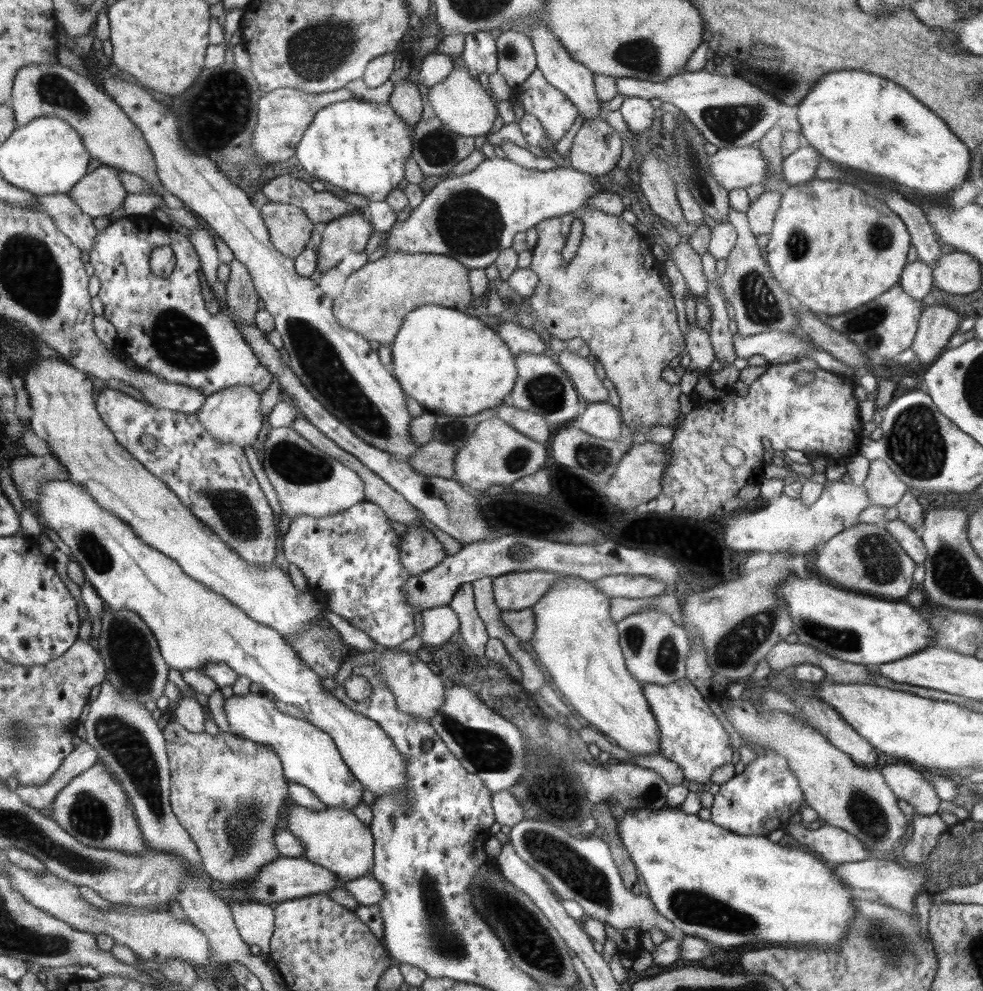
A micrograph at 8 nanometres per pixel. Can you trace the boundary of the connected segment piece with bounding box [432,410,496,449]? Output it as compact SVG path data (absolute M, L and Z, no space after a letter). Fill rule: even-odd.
M484 410L474 416L446 416L436 414L437 421L432 439L450 445L455 449L462 448L469 436L474 434L480 422L495 415L496 410Z

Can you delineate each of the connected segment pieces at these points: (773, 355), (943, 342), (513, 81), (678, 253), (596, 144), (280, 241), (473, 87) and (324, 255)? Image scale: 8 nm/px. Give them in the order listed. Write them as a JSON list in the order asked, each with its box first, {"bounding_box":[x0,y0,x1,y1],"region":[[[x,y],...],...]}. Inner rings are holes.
[{"bounding_box":[732,332,818,365],"region":[[[737,332],[732,335],[732,346],[737,358],[748,359],[758,354],[764,356],[770,365],[805,359],[810,349],[818,349],[813,348],[810,341],[799,333],[764,332],[742,337]]]},{"bounding_box":[912,305,962,364],"region":[[[944,305],[924,306],[912,351],[920,364],[929,364],[945,351],[950,338],[958,332],[962,317]]]},{"bounding_box":[496,31,537,88],"region":[[[502,31],[496,35],[497,71],[511,88],[522,84],[537,67],[531,38],[520,31]]]},{"bounding_box":[670,240,708,300],"region":[[[681,240],[670,249],[674,264],[680,270],[686,281],[689,291],[695,294],[699,300],[705,300],[708,281],[703,273],[700,254],[692,249],[691,245]]]},{"bounding_box":[568,119,622,176],"region":[[[590,119],[573,138],[568,164],[580,172],[602,176],[617,166],[622,139],[622,134],[608,123]]]},{"bounding_box":[260,201,317,259],"region":[[[270,201],[260,210],[274,248],[295,259],[308,246],[312,231],[317,226],[302,208],[293,204]]]},{"bounding_box":[428,67,500,137],"region":[[[453,67],[452,72],[444,79],[444,82],[428,88],[428,101],[432,105],[436,116],[452,132],[460,136],[479,137],[493,134],[495,127],[500,122],[494,99],[488,95],[482,87],[479,79],[474,78],[466,67]]]},{"bounding_box":[317,211,372,271],"region":[[[360,211],[339,216],[326,223],[317,251],[317,271],[334,268],[351,252],[364,252],[372,234],[369,216],[364,216]]]}]

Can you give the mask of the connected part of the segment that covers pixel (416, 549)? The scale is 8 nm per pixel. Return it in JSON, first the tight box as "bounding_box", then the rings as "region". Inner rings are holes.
{"bounding_box":[399,525,448,577],"region":[[[410,525],[400,538],[399,559],[410,577],[438,566],[448,556],[438,538],[425,526]]]}

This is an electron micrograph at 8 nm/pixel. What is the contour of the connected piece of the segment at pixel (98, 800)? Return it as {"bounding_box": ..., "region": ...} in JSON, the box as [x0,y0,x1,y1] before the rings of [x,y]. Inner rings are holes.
{"bounding_box":[52,762,148,855],"region":[[[98,762],[75,776],[58,794],[52,803],[52,819],[65,832],[91,848],[114,850],[128,855],[142,855],[148,846],[142,837],[134,815],[134,808],[119,780]]]}

